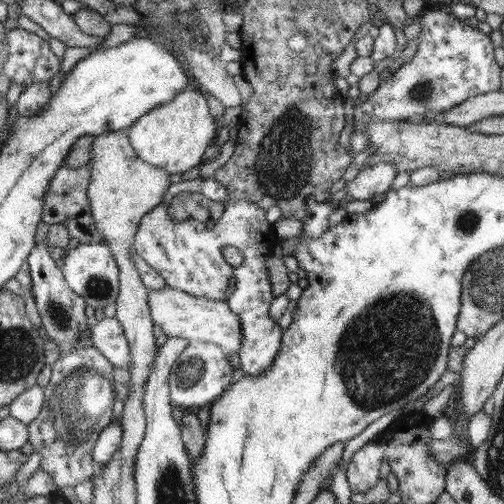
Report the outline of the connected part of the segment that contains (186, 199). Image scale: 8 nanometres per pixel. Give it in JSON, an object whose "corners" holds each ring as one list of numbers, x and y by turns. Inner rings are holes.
{"corners":[[211,177,172,183,162,202,140,219,133,248,158,271,168,287,228,303,241,320,242,348,237,354,242,363,241,374,260,376,274,364,283,335,280,325,268,314,275,296,267,275,266,257,273,254,271,248,279,241,266,220,266,210,247,198,229,200,226,187],[220,201,226,203,225,208,218,206],[204,204,212,204,212,218],[224,246,238,248,244,254,244,262,236,267,226,263,222,256]]}

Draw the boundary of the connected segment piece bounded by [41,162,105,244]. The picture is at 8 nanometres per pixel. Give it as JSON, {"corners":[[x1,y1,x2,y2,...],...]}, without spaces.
{"corners":[[90,162,77,169,67,167,66,165,60,167,50,181,49,188,47,188,41,218,46,225,56,223,66,225,71,238,76,238,79,243,102,244,105,242,105,238,96,226,91,213,90,199,87,195,87,188,91,177,90,169]]}

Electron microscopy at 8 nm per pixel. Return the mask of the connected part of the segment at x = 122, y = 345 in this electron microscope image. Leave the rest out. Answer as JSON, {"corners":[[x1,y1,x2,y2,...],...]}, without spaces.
{"corners":[[116,317,97,322,91,328,91,341,94,347,116,368,130,372,130,346,124,329]]}

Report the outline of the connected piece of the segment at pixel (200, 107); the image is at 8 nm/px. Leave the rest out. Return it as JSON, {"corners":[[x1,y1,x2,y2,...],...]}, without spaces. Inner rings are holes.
{"corners":[[183,88,172,100,152,108,129,126,130,144,137,156,148,164,164,169,169,175,182,174,203,163,202,156,216,136,216,123,210,114,202,90]]}

